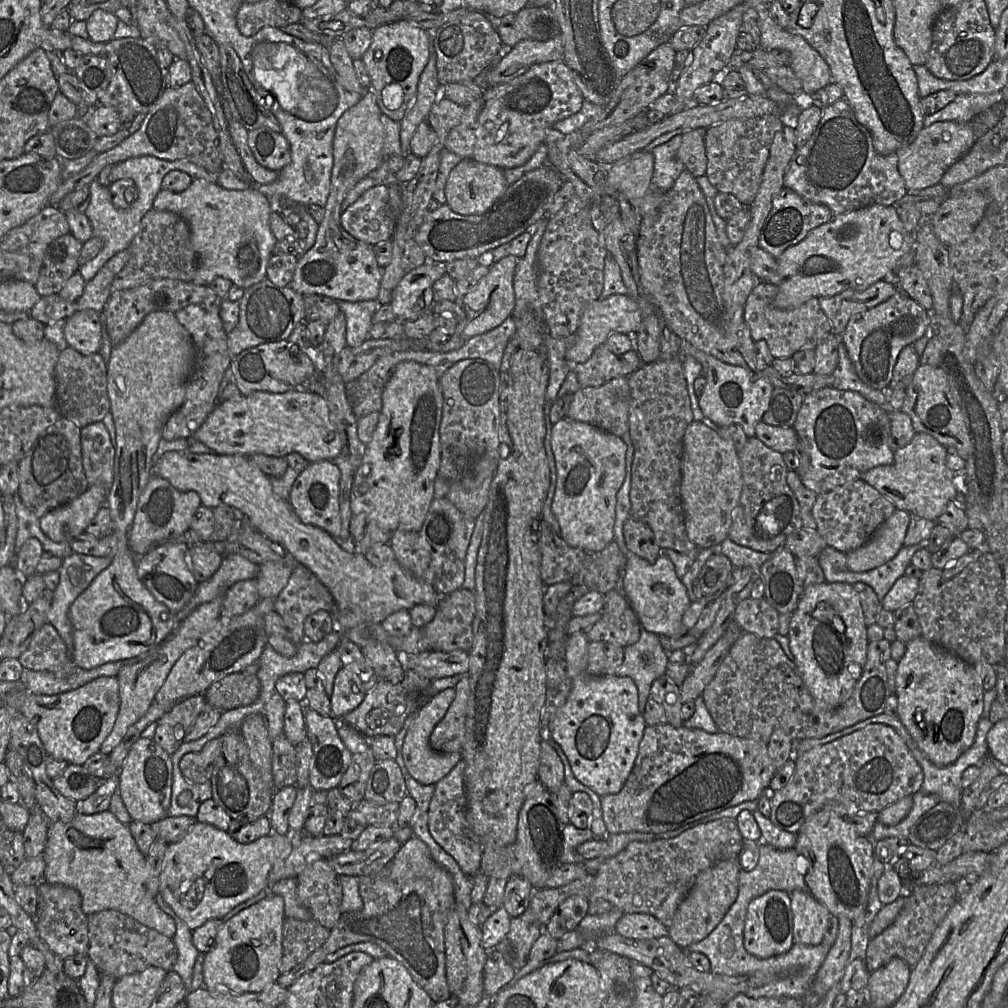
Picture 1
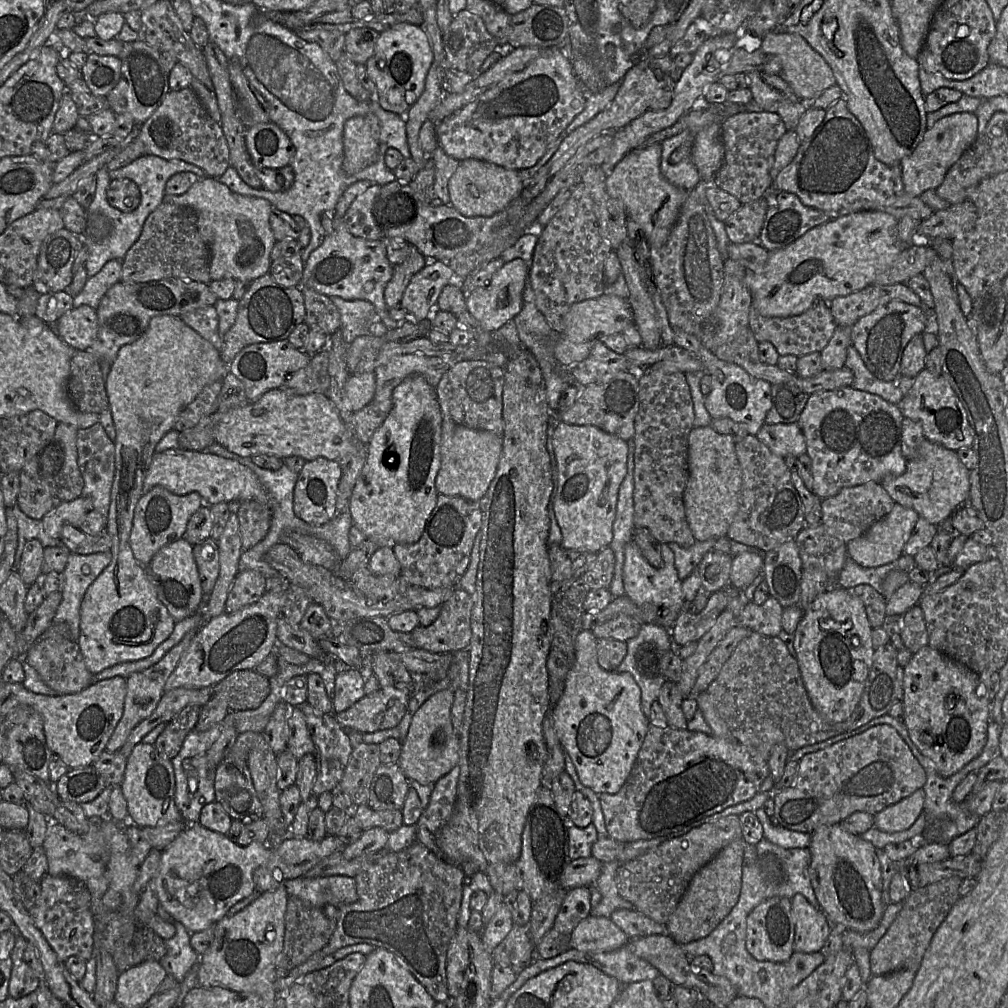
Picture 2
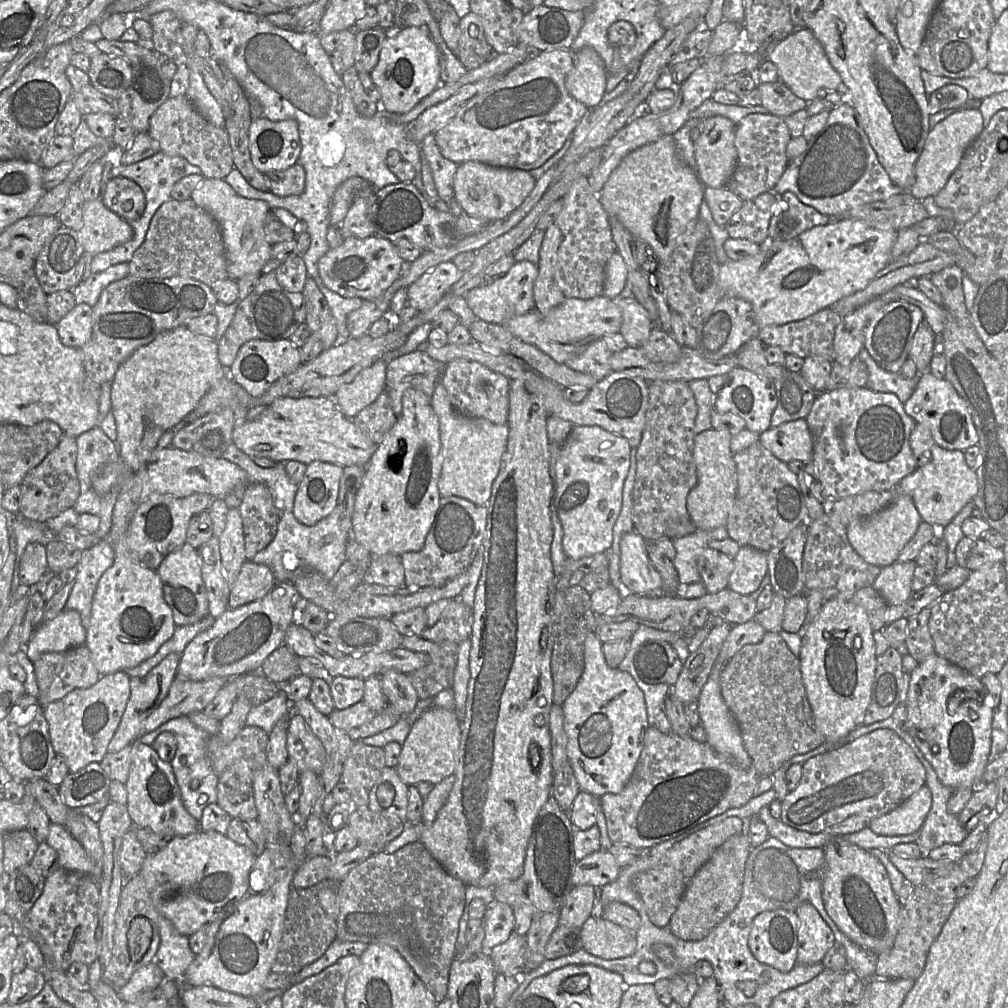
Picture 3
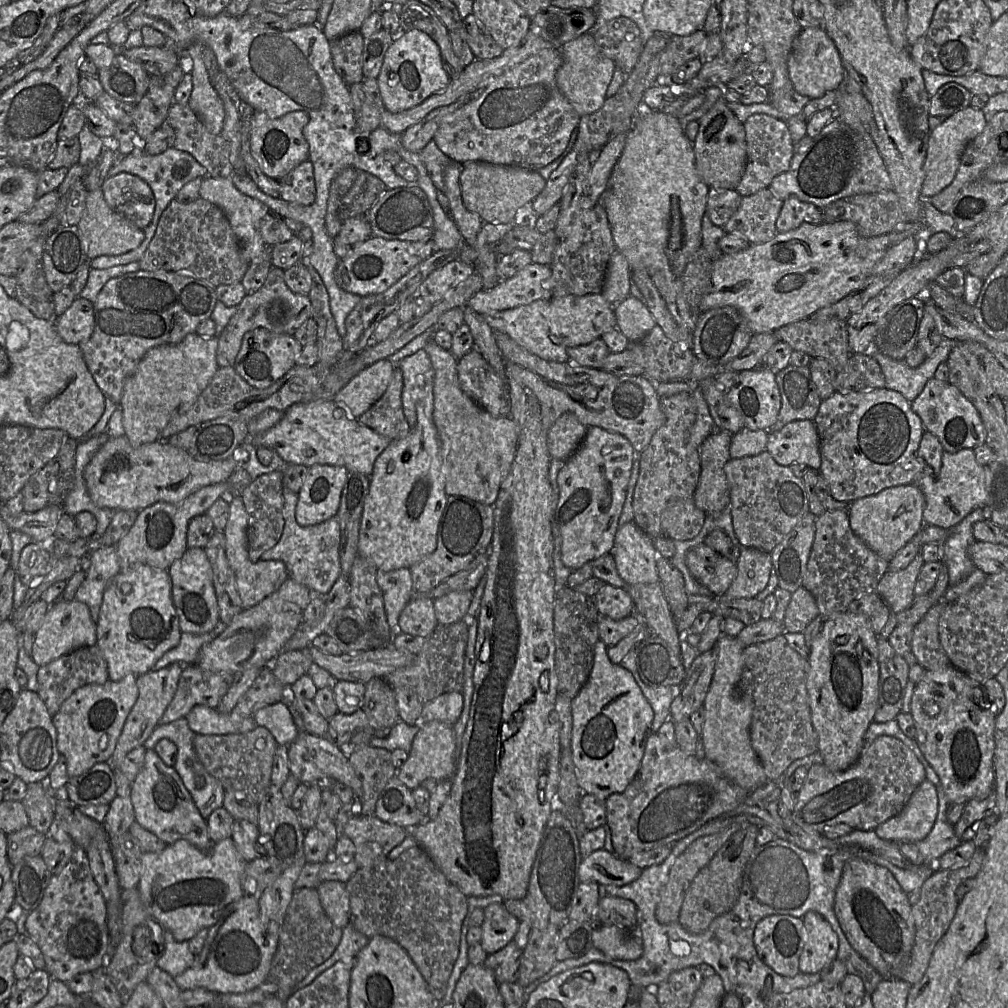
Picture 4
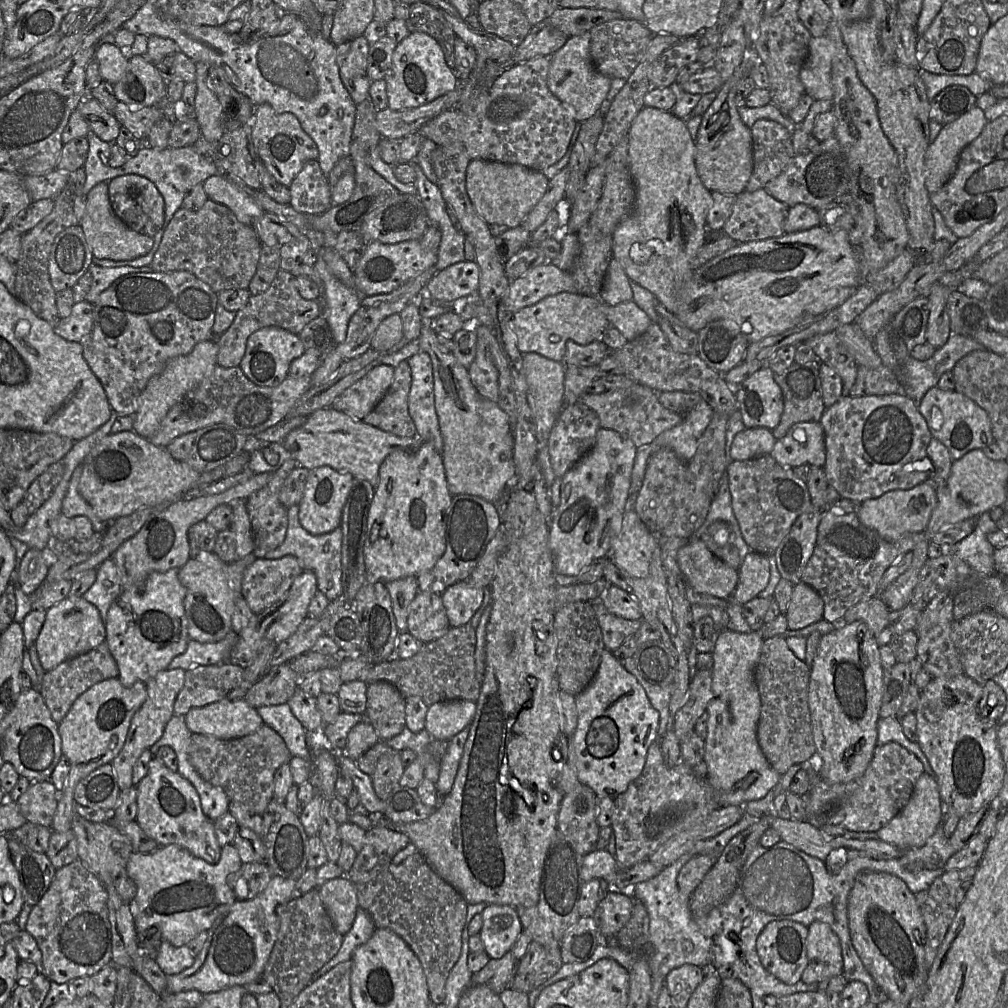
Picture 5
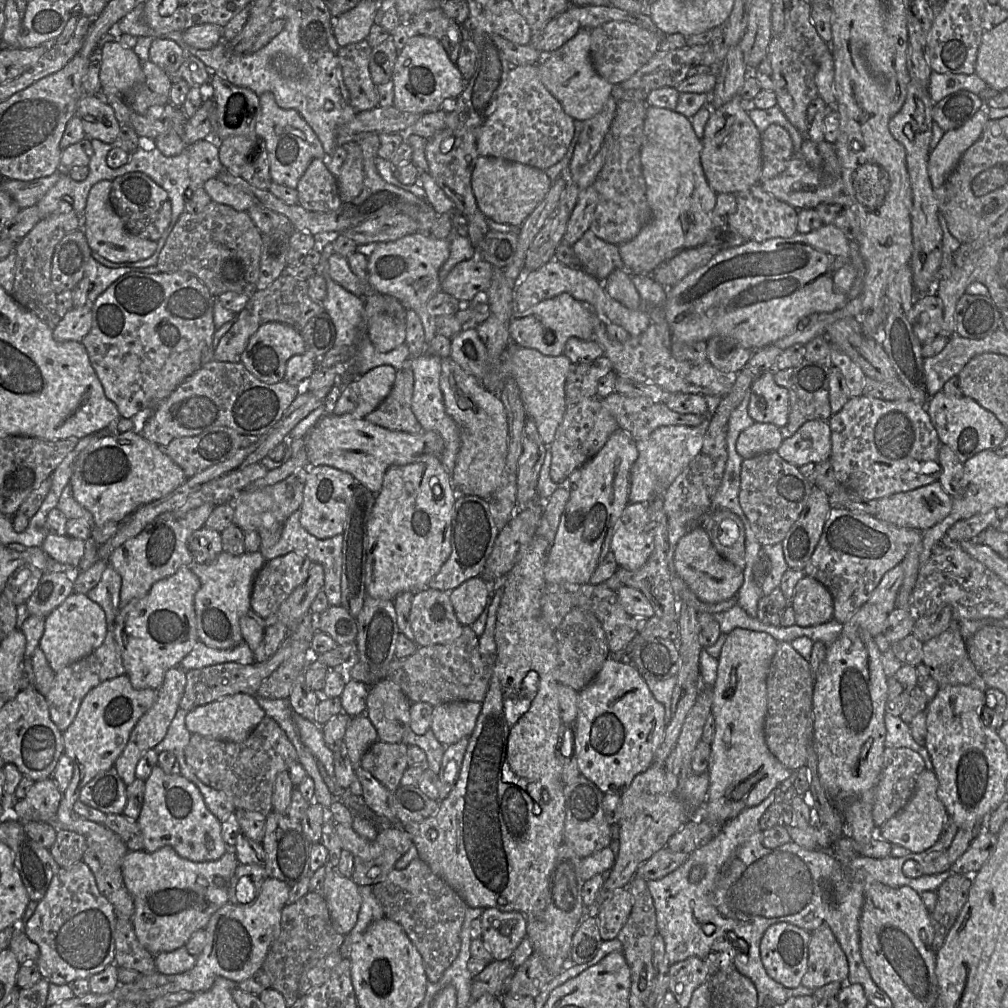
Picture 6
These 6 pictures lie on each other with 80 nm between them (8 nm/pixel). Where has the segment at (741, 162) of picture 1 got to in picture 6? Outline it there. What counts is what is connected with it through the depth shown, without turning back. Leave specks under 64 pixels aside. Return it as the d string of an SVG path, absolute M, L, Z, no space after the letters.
M778 124L769 125L761 133L761 145L762 169L758 183L760 185L782 173L795 156L789 133Z

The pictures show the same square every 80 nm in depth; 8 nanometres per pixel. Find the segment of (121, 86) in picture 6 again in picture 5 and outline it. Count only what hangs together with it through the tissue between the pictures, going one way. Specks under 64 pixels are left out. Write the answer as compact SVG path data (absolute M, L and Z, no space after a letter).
M104 43L96 48L94 59L98 62L101 79L113 85L125 75L129 54L115 43Z

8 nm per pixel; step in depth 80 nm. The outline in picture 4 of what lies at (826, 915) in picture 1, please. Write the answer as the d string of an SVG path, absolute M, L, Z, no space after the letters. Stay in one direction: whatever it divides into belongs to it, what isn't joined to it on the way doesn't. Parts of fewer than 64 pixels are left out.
M808 911L803 917L804 946L799 958L803 974L820 973L837 958L838 937L831 925L817 912Z

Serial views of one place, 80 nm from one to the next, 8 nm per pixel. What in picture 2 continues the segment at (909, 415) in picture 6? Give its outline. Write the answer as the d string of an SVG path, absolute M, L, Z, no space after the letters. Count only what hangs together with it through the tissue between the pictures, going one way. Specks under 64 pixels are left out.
M851 386L810 394L797 423L806 440L806 454L811 459L812 492L824 499L835 496L846 487L869 481L880 483L885 477L903 474L907 466L907 459L903 456L901 447L903 418L904 415L898 405L890 403L878 395L854 389Z

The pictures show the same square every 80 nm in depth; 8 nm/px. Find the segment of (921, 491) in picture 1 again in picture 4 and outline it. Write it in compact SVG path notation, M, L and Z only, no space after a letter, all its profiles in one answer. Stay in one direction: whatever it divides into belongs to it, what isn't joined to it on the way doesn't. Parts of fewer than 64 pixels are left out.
M962 449L956 453L944 451L939 475L923 476L910 485L918 486L925 497L923 525L945 529L953 528L971 511L985 506L988 498L985 467L976 461L973 449Z

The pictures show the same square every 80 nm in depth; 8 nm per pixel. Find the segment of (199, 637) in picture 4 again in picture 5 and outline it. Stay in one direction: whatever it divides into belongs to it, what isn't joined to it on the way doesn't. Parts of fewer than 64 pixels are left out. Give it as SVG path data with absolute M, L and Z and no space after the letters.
M234 631L224 639L213 643L201 643L190 639L185 652L173 658L167 669L188 670L203 665L230 663L231 651L237 639L238 634Z

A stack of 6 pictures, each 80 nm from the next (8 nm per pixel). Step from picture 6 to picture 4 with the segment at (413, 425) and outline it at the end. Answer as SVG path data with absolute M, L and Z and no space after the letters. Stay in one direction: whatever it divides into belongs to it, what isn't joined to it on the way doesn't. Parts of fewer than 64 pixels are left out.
M399 368L382 397L357 421L390 440L403 439L411 431L402 407L403 375Z

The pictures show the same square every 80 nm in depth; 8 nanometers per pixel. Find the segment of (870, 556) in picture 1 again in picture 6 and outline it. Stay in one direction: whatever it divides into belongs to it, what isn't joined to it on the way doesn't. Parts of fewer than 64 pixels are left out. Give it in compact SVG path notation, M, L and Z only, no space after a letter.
M936 481L877 500L875 517L897 527L925 531L951 512L953 501Z

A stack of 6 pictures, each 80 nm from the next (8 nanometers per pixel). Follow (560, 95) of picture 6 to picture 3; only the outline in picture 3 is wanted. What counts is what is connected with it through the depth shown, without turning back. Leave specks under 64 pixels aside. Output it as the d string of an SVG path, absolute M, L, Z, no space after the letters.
M590 46L573 53L574 65L565 86L569 94L587 108L595 108L606 92L605 65L600 55Z

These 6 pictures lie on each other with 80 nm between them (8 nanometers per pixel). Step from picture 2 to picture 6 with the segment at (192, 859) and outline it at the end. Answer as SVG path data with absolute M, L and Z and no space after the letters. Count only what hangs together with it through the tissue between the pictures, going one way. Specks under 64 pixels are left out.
M165 846L151 853L128 851L122 862L122 876L134 903L131 922L140 944L152 955L171 952L186 945L194 932L205 929L211 916L229 903L230 878L238 865L232 848L228 849L220 859L206 862L184 859L171 846Z

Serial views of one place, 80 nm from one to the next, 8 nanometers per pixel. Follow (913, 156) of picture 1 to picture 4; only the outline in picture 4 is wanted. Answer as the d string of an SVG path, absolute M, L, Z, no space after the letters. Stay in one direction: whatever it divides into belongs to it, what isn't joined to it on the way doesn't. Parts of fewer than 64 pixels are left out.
M968 107L948 117L929 135L924 162L924 180L921 188L922 198L931 198L940 193L954 179L960 164L962 152L969 142L975 139L986 127L987 122L980 109Z

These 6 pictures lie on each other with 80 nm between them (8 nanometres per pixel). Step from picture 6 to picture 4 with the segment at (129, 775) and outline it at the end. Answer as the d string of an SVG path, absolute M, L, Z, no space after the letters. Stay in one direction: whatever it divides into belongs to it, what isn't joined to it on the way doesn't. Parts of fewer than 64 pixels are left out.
M175 662L157 671L149 671L145 674L137 676L136 684L138 687L138 698L126 718L113 755L107 761L114 772L116 794L118 797L129 797L132 784L121 772L121 762L131 750L139 746L143 746L144 742L150 737L155 728L158 726L159 720L176 692L183 667L183 664Z

